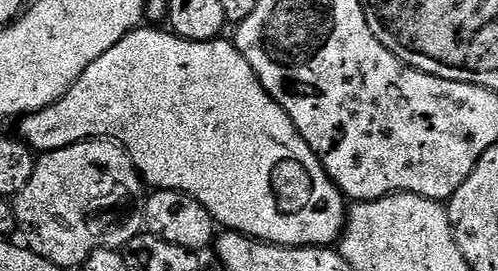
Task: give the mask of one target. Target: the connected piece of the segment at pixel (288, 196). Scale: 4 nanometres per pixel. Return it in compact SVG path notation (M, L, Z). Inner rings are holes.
M136 28L127 34L122 41L118 41L101 59L93 64L71 84L71 89L59 101L53 105L47 105L44 109L38 109L35 113L26 114L18 122L18 136L26 141L32 149L40 154L52 153L55 149L64 149L70 145L76 145L79 141L92 139L114 139L122 145L131 156L131 162L139 171L148 186L155 189L179 189L182 193L189 193L202 203L211 216L220 226L237 233L246 233L252 239L268 242L272 245L286 245L288 247L327 247L339 237L339 232L345 225L345 198L339 189L323 170L319 156L308 147L305 139L291 122L287 112L263 90L262 80L249 67L238 49L230 40L216 39L213 41L184 41L182 37L176 37L174 32L158 33L155 29Z

